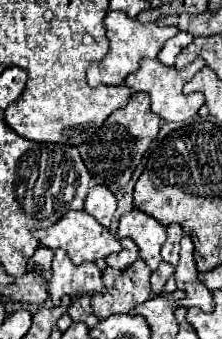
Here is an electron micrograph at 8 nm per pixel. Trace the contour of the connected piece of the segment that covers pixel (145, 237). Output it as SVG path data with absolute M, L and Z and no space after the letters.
M137 207L121 217L117 233L121 237L131 237L137 247L139 255L145 259L145 263L155 271L161 263L161 245L165 243L165 227L157 223L157 219L149 217L147 213L139 211Z

